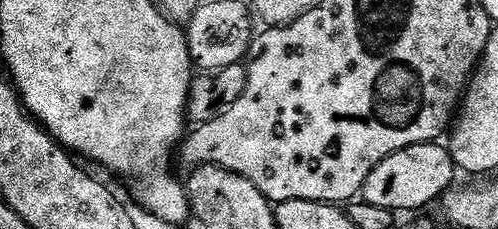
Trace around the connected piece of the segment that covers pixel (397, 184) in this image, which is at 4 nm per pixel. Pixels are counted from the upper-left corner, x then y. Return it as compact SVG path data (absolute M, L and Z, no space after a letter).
M445 144L413 145L388 155L388 159L384 159L378 164L368 175L360 197L361 200L372 203L372 207L384 207L395 211L401 211L401 209L422 209L425 205L433 206L438 198L455 184L454 173L456 174L456 166L449 148Z

